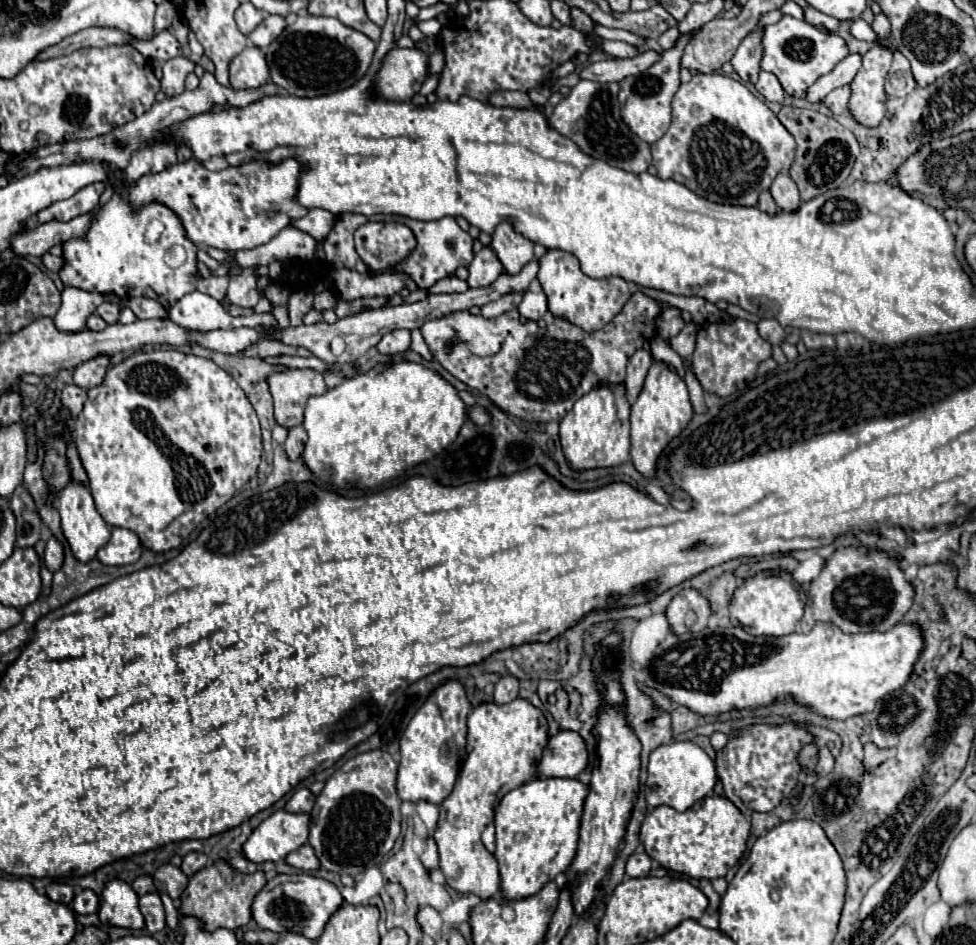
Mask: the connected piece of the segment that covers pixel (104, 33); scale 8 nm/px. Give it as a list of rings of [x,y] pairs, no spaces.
[[[89,27],[83,29],[71,37],[65,37],[61,43],[49,47],[47,51],[39,53],[37,59],[49,59],[49,57],[59,57],[59,55],[67,55],[75,49],[81,47],[109,47],[109,45],[127,45],[131,43],[135,37],[121,31],[121,29],[109,29],[109,27]]]

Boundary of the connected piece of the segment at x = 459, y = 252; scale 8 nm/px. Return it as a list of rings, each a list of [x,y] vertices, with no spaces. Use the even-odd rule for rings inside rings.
[[[399,216],[397,221],[405,223],[415,233],[417,247],[415,247],[415,253],[405,257],[391,271],[405,273],[407,277],[411,277],[417,283],[417,287],[427,289],[435,281],[439,281],[443,277],[451,277],[457,271],[457,267],[461,267],[461,265],[467,267],[471,263],[471,259],[473,259],[473,249],[471,249],[473,237],[467,231],[463,231],[453,217],[443,217],[439,221],[417,221],[417,219]]]

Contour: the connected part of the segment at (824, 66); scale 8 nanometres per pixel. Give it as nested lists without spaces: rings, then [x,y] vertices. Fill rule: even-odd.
[[[783,15],[781,21],[777,21],[775,25],[767,25],[763,29],[761,47],[761,69],[777,75],[785,93],[793,97],[805,97],[805,89],[813,85],[821,75],[829,73],[849,53],[847,43],[837,33],[819,31],[813,25],[799,21],[791,15]]]

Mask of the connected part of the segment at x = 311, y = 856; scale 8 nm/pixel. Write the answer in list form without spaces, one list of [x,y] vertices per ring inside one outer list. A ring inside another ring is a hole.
[[[305,843],[303,847],[299,847],[297,851],[289,853],[285,857],[285,863],[297,867],[297,869],[305,869],[305,871],[315,871],[321,867],[321,863],[317,863],[317,855],[313,851],[313,847],[309,847],[309,843]]]

